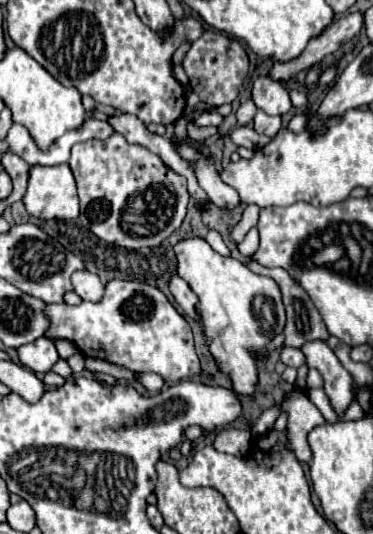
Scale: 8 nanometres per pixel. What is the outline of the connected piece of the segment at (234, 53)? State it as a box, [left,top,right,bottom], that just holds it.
[183,30,249,106]

